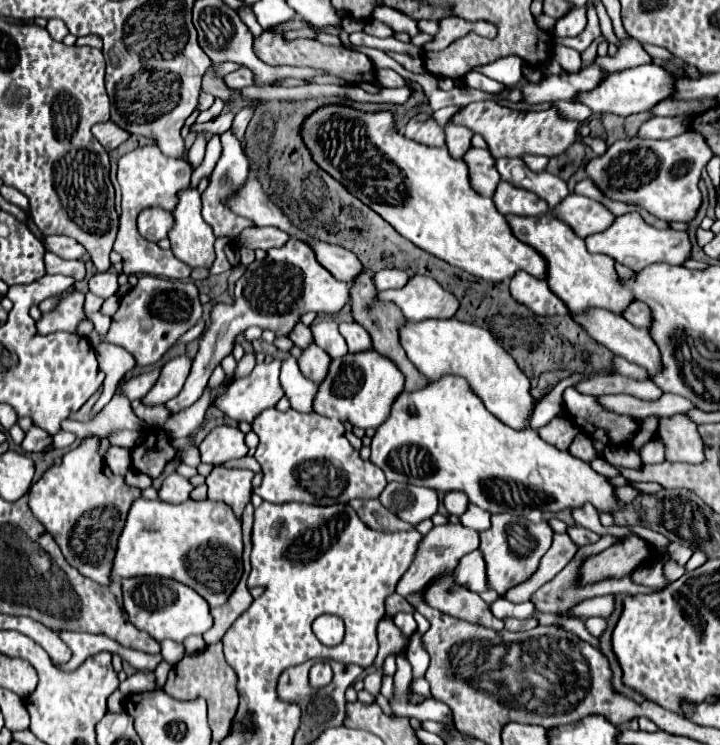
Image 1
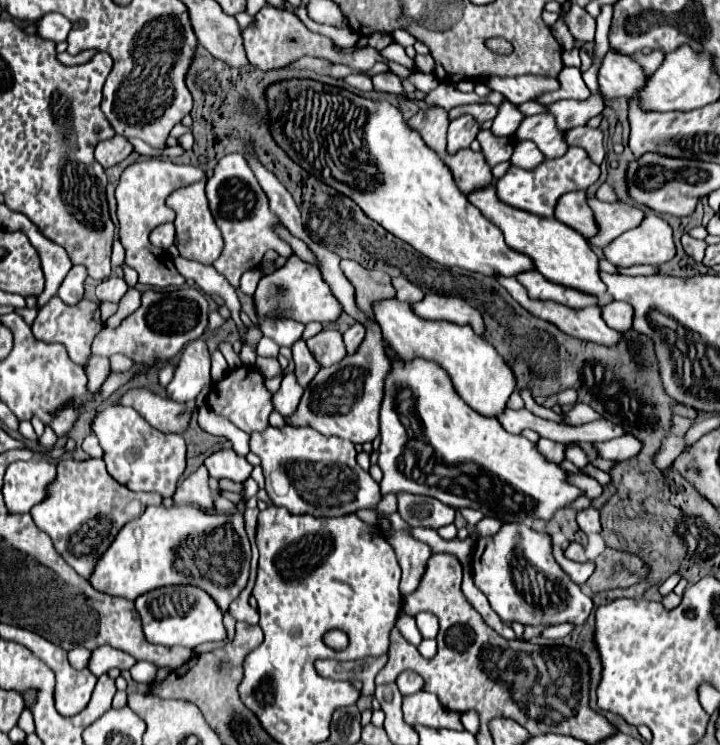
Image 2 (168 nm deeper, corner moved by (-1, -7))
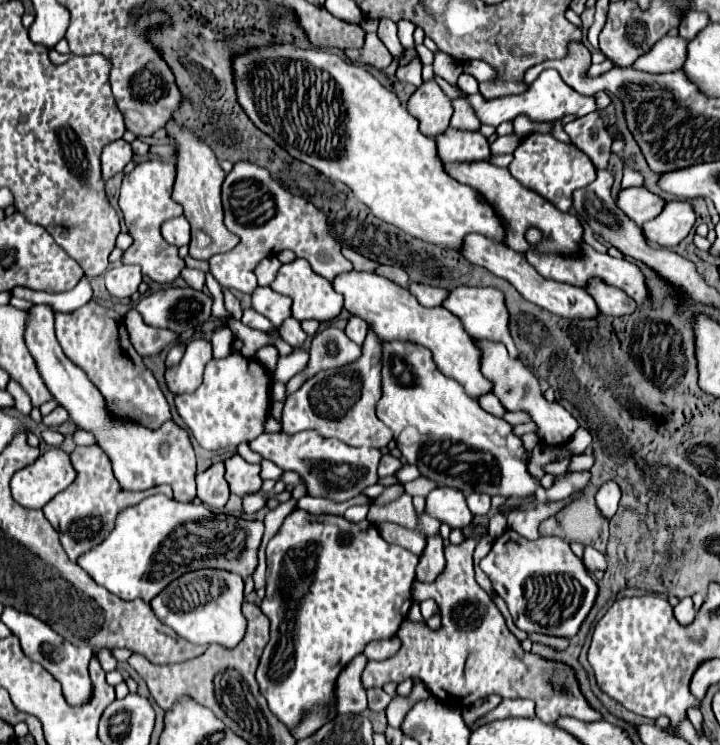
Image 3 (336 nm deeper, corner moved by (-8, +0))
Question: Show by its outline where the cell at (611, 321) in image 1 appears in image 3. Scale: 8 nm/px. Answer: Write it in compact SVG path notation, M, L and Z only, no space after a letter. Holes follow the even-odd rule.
M468 234L464 244L462 244L460 254L468 262L490 270L498 278L508 280L522 296L526 296L526 300L542 306L544 310L548 310L548 312L552 312L556 316L562 316L562 318L594 318L594 316L598 316L598 308L596 308L594 300L590 300L590 296L586 296L586 292L582 288L572 286L572 284L554 282L554 280L548 280L548 278L540 276L536 272L536 268L532 264L528 264L528 260L526 260L526 256L522 252L510 250L510 248L498 244L496 240L490 240L486 236L482 236L482 234Z

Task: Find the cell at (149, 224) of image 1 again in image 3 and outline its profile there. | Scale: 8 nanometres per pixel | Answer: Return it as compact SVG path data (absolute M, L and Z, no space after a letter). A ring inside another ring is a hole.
M184 216L166 220L162 224L162 236L172 246L178 246L178 248L186 246L190 242L190 224L188 224L188 220Z

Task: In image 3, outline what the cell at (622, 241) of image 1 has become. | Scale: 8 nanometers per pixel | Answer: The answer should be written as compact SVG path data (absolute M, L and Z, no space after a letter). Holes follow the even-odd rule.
M674 200L666 204L660 216L646 222L642 228L648 242L656 242L664 248L672 248L688 236L694 222L696 222L696 214L690 202Z

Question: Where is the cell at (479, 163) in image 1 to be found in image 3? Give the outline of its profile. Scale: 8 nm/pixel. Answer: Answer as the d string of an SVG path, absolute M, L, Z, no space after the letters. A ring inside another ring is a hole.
M448 128L436 136L436 146L438 156L444 162L472 162L490 158L490 144L480 132Z

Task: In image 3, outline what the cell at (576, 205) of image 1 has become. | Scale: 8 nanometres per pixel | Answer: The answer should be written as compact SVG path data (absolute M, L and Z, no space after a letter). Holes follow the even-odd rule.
M624 188L618 196L618 208L622 208L622 212L626 212L626 216L630 216L640 226L656 218L664 206L666 200L646 188Z

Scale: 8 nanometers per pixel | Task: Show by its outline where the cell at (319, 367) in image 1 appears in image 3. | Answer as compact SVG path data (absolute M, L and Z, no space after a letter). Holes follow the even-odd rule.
M286 318L286 320L280 324L278 332L280 332L280 338L282 338L284 342L288 342L292 348L300 348L300 346L304 344L304 340L306 340L306 332L302 330L300 322L294 320L294 318Z

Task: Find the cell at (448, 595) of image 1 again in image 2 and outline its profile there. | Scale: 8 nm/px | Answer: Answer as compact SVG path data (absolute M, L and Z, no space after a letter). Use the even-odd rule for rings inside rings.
M467 567L465 573L463 573L463 585L461 585L461 591L463 591L463 597L469 601L469 605L483 617L483 621L493 627L501 637L505 639L515 639L515 633L509 625L505 625L499 615L495 615L495 611L491 609L491 605L487 603L487 597L475 587L473 579L471 579L471 569Z

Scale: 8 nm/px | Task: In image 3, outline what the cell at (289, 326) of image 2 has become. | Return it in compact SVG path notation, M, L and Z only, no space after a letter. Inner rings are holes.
M258 286L252 294L252 308L266 316L276 328L278 324L282 324L282 320L290 318L290 304L292 300L288 296L282 296L268 286L266 288Z

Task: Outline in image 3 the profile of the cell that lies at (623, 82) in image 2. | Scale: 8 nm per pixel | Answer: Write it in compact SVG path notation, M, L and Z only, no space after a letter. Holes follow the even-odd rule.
M664 36L654 48L646 54L640 56L634 62L634 68L646 70L650 74L662 74L662 72L674 72L682 68L686 54L688 54L688 42L682 36Z

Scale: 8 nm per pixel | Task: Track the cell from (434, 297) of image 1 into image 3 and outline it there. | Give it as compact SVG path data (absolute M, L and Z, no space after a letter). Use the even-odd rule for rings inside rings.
M464 286L456 288L450 292L444 308L462 320L464 330L470 332L472 338L478 338L478 340L486 338L486 340L502 342L508 348L510 356L516 356L516 346L514 346L514 340L512 340L510 328L508 328L510 314L508 314L508 308L504 302L504 294L498 288L464 288Z

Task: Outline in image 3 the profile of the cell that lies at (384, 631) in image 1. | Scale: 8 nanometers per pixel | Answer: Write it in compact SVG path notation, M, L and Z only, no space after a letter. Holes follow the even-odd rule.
M466 538L460 546L446 546L446 568L432 584L414 582L414 600L428 600L416 596L430 596L440 606L442 626L430 630L422 622L406 622L404 640L400 650L382 662L368 660L362 682L404 682L406 678L420 678L426 688L440 702L454 708L470 706L482 696L494 692L504 698L530 698L538 706L538 718L552 724L556 716L572 716L584 722L600 720L602 716L592 710L578 690L578 682L570 666L544 660L536 654L524 654L520 642L506 628L504 616L492 602L492 598L474 580L472 554L476 548L474 538Z

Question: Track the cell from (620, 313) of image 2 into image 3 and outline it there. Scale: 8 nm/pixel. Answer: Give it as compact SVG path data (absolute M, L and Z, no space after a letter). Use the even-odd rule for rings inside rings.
M592 278L586 282L584 290L594 298L596 306L600 312L610 314L610 316L626 316L634 312L636 302L630 300L630 296L610 284L606 284L600 278Z

